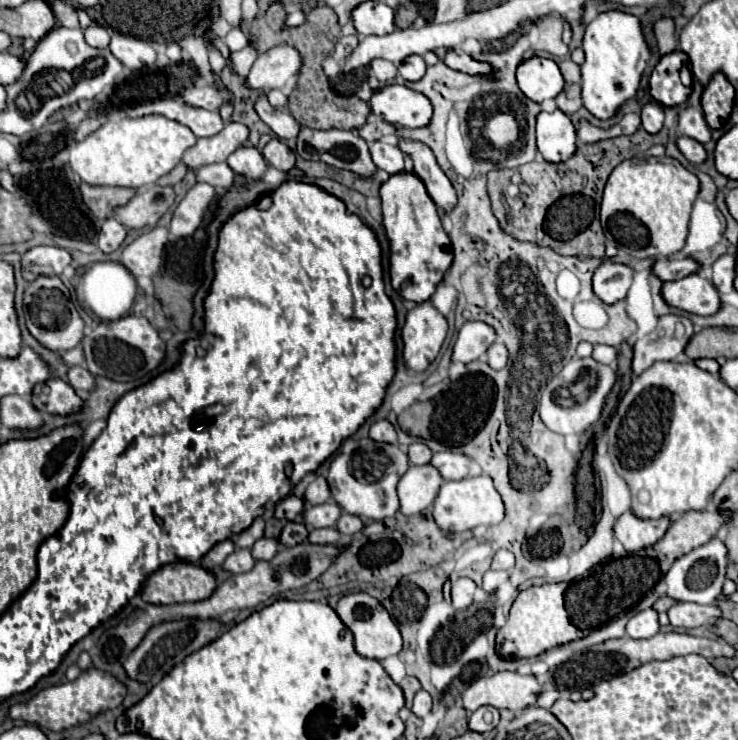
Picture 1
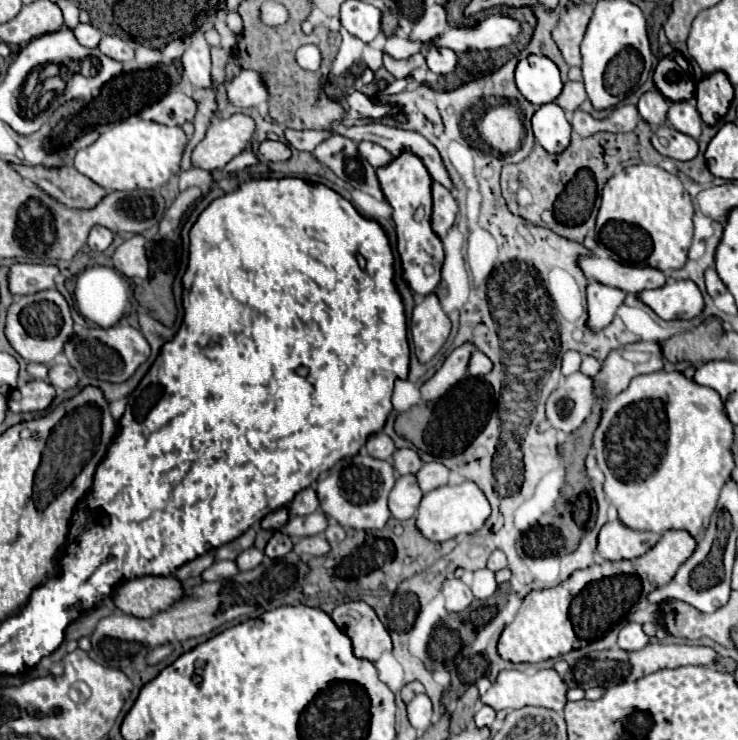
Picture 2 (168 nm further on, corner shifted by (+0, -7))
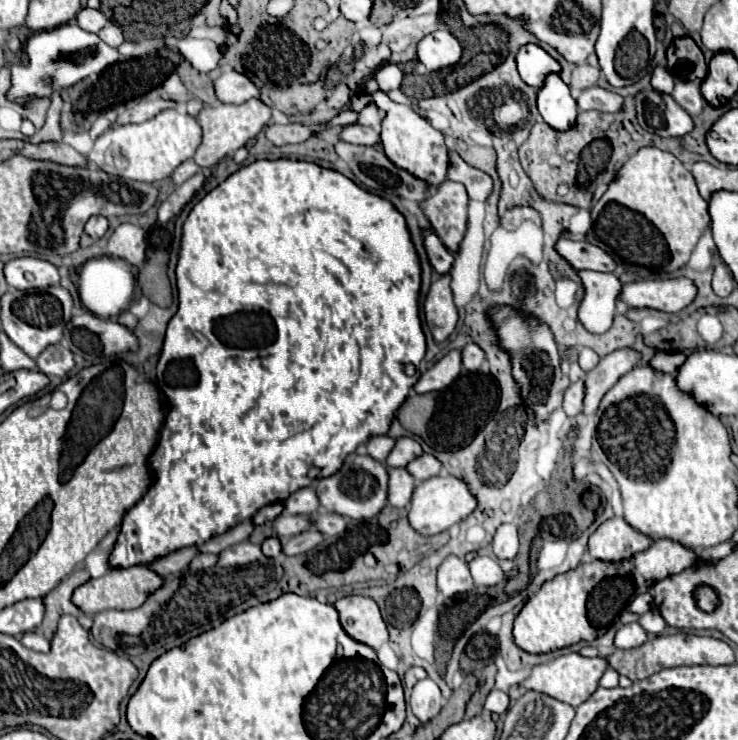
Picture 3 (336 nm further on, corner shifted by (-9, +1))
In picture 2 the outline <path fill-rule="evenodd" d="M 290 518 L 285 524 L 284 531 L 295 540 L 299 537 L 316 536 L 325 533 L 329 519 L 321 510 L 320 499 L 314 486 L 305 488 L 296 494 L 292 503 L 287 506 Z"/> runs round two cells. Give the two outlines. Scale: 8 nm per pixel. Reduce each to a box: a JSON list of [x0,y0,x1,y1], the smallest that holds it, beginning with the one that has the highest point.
[[287,486,320,516],[284,507,329,540]]

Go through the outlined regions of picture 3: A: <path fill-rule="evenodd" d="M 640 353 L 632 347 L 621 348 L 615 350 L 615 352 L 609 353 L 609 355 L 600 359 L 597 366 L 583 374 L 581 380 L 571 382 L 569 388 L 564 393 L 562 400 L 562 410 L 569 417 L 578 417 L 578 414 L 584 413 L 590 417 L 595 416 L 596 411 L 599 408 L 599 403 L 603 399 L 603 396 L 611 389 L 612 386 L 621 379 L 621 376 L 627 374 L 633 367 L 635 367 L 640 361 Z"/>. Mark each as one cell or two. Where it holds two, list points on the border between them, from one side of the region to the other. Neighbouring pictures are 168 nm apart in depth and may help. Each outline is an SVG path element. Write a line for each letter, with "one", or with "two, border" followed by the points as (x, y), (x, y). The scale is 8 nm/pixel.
A: two, border (582, 378), (583, 395), (582, 412)

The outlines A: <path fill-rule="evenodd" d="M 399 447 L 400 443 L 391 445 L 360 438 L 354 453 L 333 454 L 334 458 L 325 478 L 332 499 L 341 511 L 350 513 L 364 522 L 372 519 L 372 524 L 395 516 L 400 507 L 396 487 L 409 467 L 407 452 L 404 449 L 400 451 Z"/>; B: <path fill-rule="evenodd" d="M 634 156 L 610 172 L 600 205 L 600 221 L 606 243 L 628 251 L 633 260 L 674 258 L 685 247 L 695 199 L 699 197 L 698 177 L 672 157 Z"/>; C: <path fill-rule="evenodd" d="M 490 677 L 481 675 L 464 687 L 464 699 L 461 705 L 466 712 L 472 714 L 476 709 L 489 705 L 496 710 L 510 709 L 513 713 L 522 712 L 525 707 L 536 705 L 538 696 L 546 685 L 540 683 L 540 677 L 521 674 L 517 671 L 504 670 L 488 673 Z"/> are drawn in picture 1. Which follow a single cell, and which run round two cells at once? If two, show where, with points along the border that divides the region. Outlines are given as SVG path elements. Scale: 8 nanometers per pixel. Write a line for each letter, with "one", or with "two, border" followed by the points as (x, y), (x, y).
A: one
B: one
C: one

